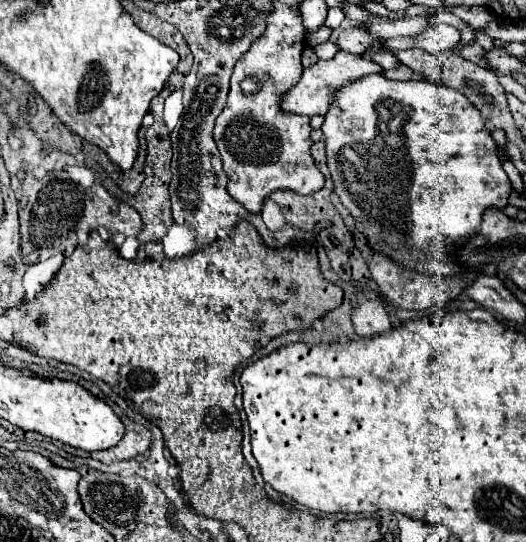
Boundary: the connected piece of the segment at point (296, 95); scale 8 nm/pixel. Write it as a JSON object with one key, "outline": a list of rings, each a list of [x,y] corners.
{"outline":[[[339,50],[331,60],[319,60],[313,66],[303,70],[301,80],[287,90],[285,94],[281,94],[281,110],[287,114],[299,114],[299,116],[325,116],[329,110],[329,102],[331,102],[331,92],[337,90],[339,86],[343,86],[347,80],[357,80],[363,76],[369,76],[373,72],[381,72],[383,68],[379,68],[379,64],[365,60],[363,56],[353,56],[349,52]]]}

